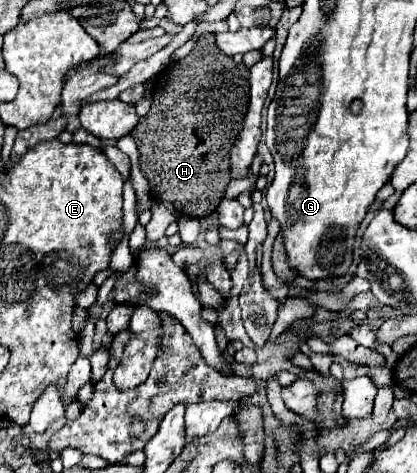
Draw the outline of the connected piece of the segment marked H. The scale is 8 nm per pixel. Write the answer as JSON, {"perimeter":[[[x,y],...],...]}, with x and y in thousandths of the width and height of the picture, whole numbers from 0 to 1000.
{"perimeter":[[[511,72],[482,76],[448,123],[439,123],[429,135],[400,140],[372,169],[362,233],[353,237],[353,245],[338,249],[333,266],[314,279],[338,321],[333,351],[348,376],[357,381],[362,419],[372,427],[410,427],[429,457],[487,461],[492,452],[511,448],[540,414],[540,397],[554,381],[544,359],[549,317],[573,283],[592,224],[597,148],[588,144],[588,135],[564,135],[554,118],[535,114],[516,93]]]}

